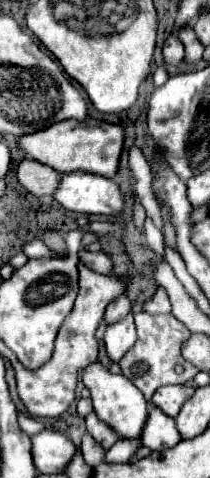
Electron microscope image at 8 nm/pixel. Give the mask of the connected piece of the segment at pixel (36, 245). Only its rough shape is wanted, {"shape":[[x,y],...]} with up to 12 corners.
{"shape":[[41,240],[23,246],[27,258],[55,256]]}

